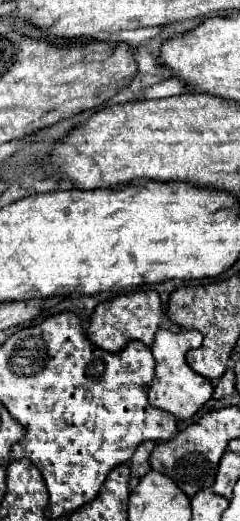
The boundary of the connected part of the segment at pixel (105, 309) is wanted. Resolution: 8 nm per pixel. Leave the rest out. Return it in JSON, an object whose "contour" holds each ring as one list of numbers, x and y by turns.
{"contour":[[154,289,150,291,134,291,134,293,126,293,120,295,112,301,104,301,94,309,90,327,88,327,88,339,102,347,104,351,116,353,120,349,124,349,130,341,142,341,144,345,152,347,154,343,154,335,158,329,170,329,170,331,180,331,178,325,174,325,168,315,162,311,162,303,160,297]]}

